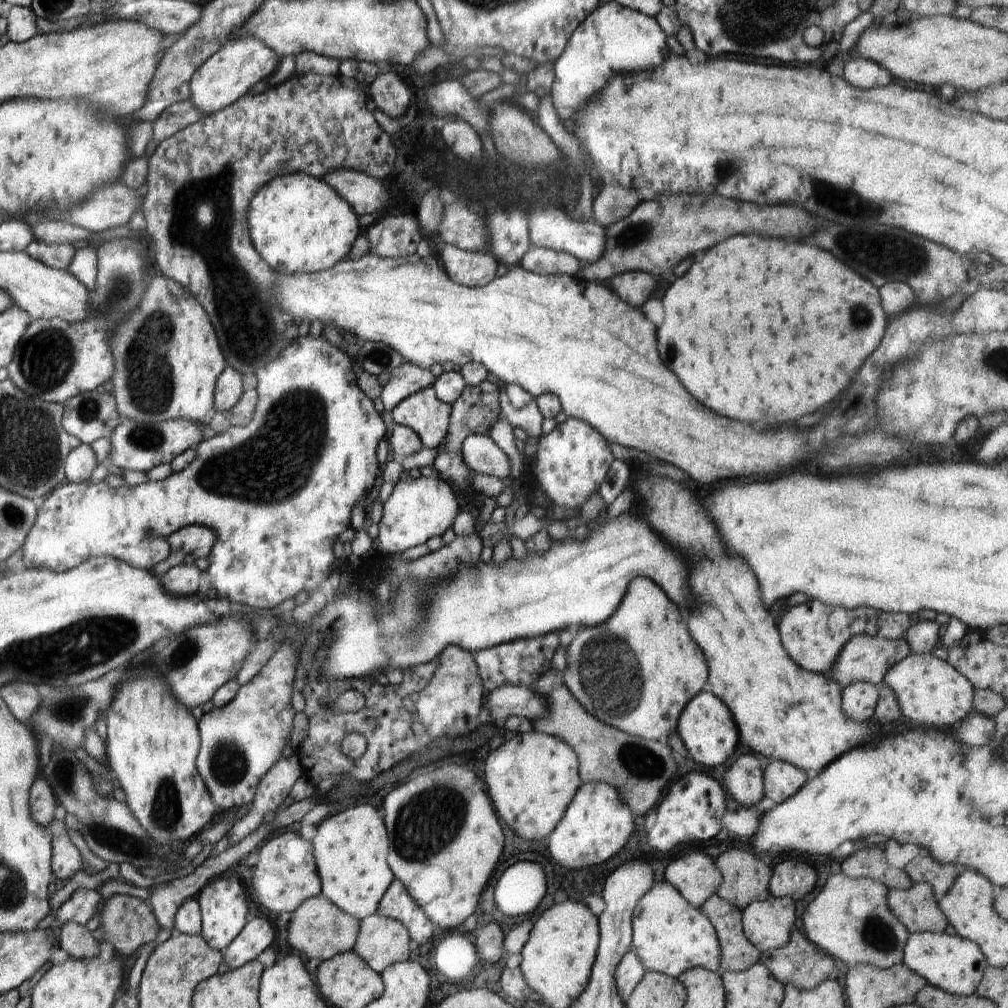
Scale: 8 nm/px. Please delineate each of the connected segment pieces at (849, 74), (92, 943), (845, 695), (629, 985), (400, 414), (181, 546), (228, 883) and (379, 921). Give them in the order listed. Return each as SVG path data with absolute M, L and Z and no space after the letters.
M855 56L844 62L844 80L856 88L882 88L892 79L888 70L872 60Z
M66 922L61 928L59 948L65 950L70 958L88 960L99 955L98 942L84 925Z
M865 681L852 682L842 691L842 712L856 722L868 723L875 717L878 700L877 686Z
M630 948L624 956L622 961L618 964L615 973L616 988L618 988L619 998L622 998L622 1002L626 1005L626 1000L630 997L630 994L634 991L636 984L642 980L646 968L642 960L638 958L638 954Z
M428 386L402 400L388 416L396 425L414 430L423 447L438 449L448 434L451 408Z
M189 525L175 531L169 538L170 556L162 560L151 571L162 577L170 568L185 562L187 558L196 560L211 555L211 550L216 544L216 534L208 526Z
M215 877L199 891L196 900L201 912L201 936L210 948L224 953L226 946L240 934L250 918L242 886L237 881Z
M377 913L360 920L353 952L378 975L392 964L416 958L408 930L400 922Z

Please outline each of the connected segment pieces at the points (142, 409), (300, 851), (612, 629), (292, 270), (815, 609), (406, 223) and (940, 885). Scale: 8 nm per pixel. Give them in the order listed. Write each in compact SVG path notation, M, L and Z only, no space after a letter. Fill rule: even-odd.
M154 267L149 272L148 288L138 310L112 338L116 373L110 378L114 386L116 412L122 419L139 423L160 423L166 420L190 420L202 423L214 412L216 382L227 363L220 351L214 328L198 300L167 275Z
M298 832L276 834L256 854L258 864L254 868L252 885L262 906L276 914L294 913L306 898L321 895L321 881L314 863L314 848Z
M634 578L614 616L608 622L584 628L566 650L566 668L561 674L564 686L586 713L598 721L630 736L658 740L664 746L677 732L686 704L702 690L708 680L708 666L702 650L692 642L680 610L662 594L662 588L648 578Z
M292 172L278 174L262 186L248 208L252 245L280 274L318 273L333 268L350 253L363 232L352 206L324 179Z
M808 600L800 606L786 606L780 612L780 636L790 658L806 668L819 674L831 675L834 664L842 648L857 635L877 636L876 620L878 612L869 607L846 609L838 606L826 606L818 600Z
M416 213L404 216L382 214L376 223L364 231L372 254L380 258L404 258L417 252L424 233Z
M931 855L916 856L912 862L908 862L903 869L910 878L911 883L928 883L932 886L935 900L939 900L948 894L960 874L960 867L954 864L942 864L934 860Z

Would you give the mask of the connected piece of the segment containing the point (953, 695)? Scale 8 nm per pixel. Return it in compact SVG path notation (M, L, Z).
M911 653L888 670L883 682L896 694L902 714L921 727L936 731L953 730L974 713L975 689L968 678L957 672L946 660L936 658L933 653Z

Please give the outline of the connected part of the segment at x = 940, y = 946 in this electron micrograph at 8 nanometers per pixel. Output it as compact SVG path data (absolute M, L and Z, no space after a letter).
M910 933L902 960L909 970L922 976L929 985L952 995L975 994L988 966L985 955L974 942L958 934L950 936L945 933Z

